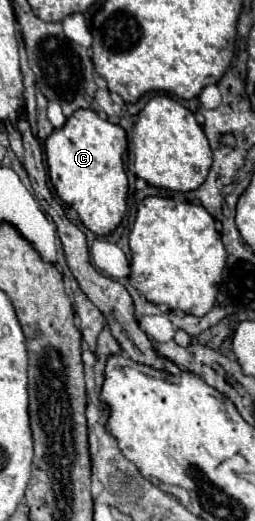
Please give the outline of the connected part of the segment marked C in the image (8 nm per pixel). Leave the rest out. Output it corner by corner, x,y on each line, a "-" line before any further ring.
77,110
77,112
65,122
63,128
53,130
53,134
45,140
45,152
47,152
49,178
51,178
51,184
53,184
55,192
57,192
57,196
59,196
65,204
69,204
69,206
79,214
79,220
85,224
87,230
91,230
91,232
97,234
97,236
107,236
107,234
111,234
111,232
121,224
121,220
123,220
123,216
125,216
125,212
127,212
128,178
125,173
125,166
123,166
123,155
127,152
127,134
125,134
125,130
123,130
119,124
111,124
109,120
101,120
101,118
97,116
97,112
93,112
93,110

